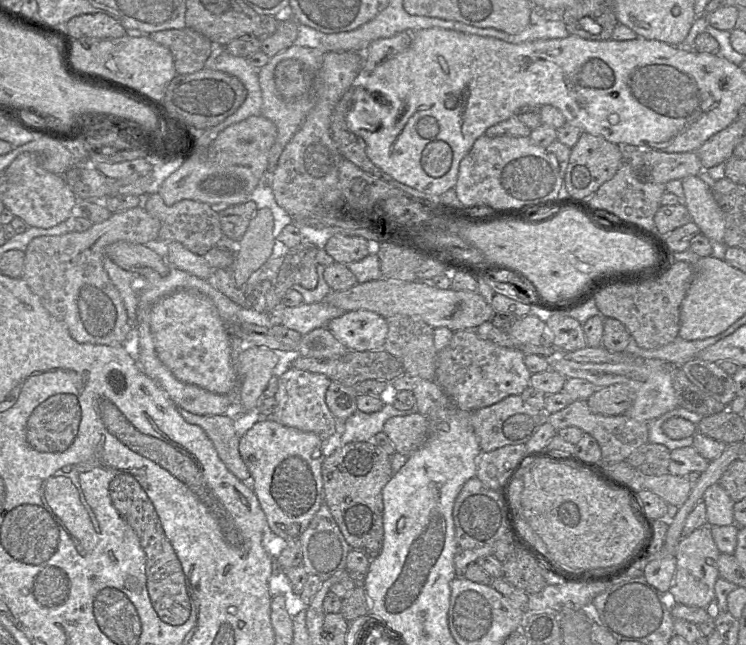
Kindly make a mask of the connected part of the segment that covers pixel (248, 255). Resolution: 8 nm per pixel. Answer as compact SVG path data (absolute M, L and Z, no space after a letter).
M270 208L258 209L241 240L234 246L233 277L236 287L241 287L250 275L271 256L275 238L274 219Z

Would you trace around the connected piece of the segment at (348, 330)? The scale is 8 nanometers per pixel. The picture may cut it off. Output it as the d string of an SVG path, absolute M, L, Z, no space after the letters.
M369 310L345 312L332 319L326 328L351 351L379 350L388 333L387 320Z

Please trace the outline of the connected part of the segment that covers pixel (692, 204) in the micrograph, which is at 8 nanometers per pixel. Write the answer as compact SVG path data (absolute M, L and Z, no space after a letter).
M697 175L682 179L684 199L692 222L710 241L724 242L725 218L712 189Z

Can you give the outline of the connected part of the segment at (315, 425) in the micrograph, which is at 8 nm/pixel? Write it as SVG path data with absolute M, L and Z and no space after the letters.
M294 367L288 368L287 371L278 377L278 389L274 396L277 406L271 419L287 427L315 433L322 440L333 436L337 431L337 423L339 421L333 416L325 402L326 391L331 382L332 381L323 374L312 373Z

